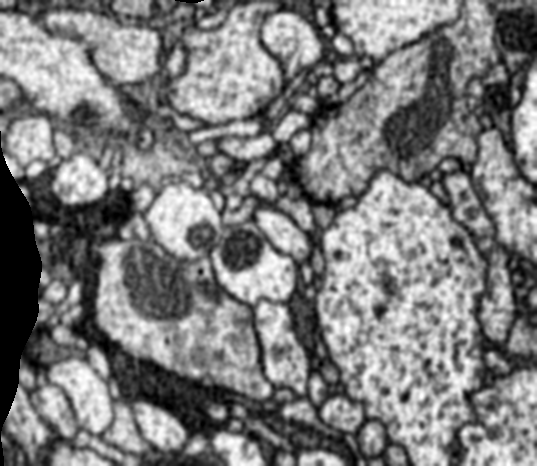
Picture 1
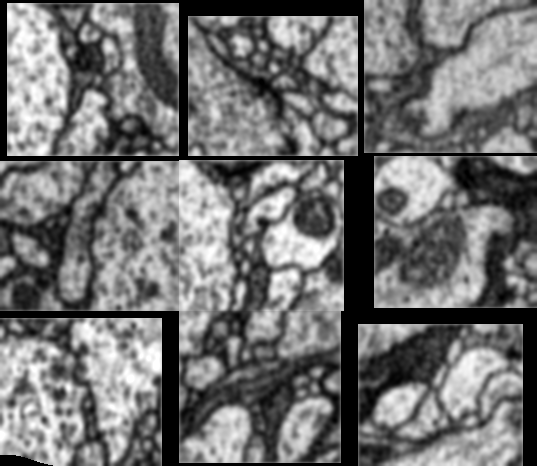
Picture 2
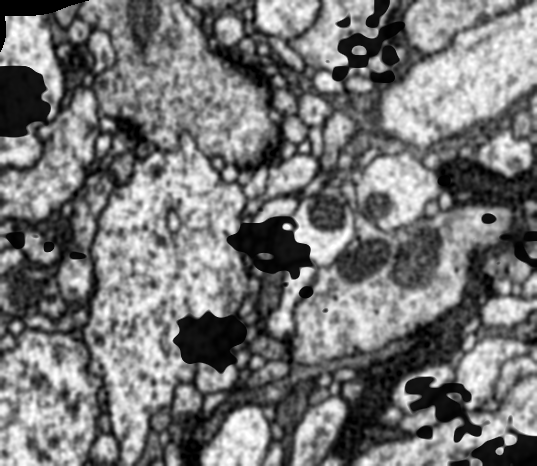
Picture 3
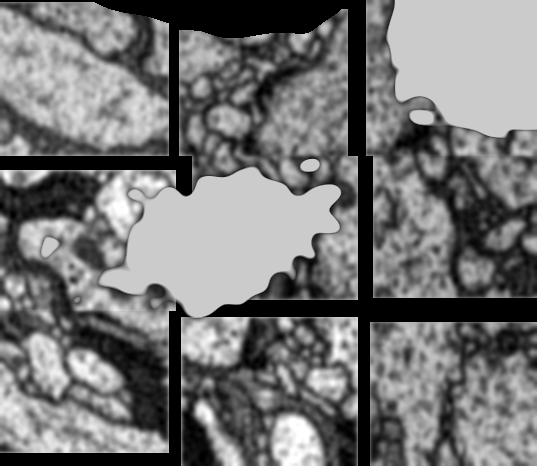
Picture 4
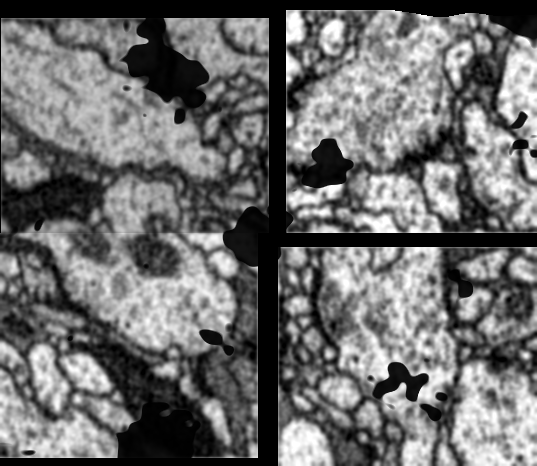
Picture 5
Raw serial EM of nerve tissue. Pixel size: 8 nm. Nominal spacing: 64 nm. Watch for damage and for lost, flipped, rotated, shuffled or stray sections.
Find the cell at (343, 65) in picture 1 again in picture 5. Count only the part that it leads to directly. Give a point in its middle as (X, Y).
(332, 40)

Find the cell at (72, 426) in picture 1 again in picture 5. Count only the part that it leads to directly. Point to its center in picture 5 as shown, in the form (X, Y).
(6, 355)

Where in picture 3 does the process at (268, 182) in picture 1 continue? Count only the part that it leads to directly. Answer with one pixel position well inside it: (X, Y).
(314, 133)

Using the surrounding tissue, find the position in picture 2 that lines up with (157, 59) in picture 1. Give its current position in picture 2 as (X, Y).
(430, 24)

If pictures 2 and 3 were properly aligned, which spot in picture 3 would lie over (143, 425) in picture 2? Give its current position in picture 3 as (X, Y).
(160, 419)

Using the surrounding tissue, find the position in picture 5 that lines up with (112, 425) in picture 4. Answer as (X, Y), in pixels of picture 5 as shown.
(111, 431)

